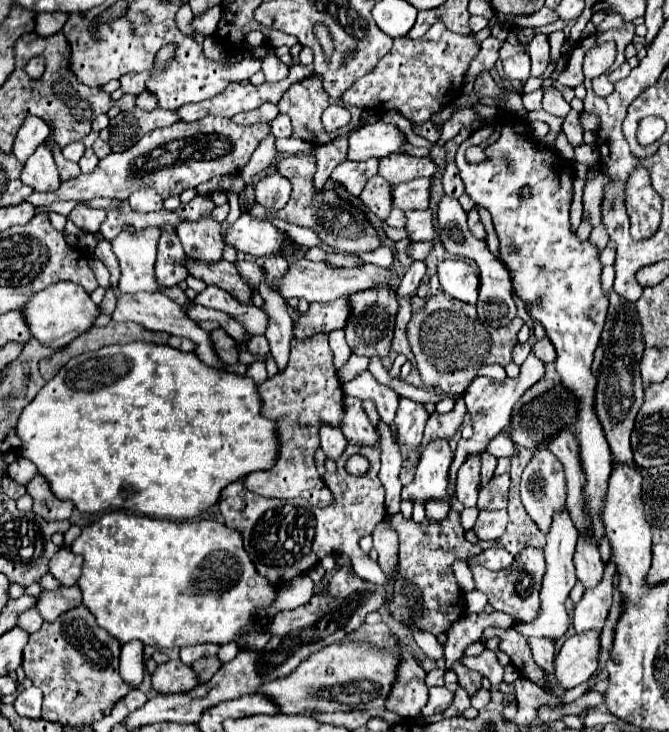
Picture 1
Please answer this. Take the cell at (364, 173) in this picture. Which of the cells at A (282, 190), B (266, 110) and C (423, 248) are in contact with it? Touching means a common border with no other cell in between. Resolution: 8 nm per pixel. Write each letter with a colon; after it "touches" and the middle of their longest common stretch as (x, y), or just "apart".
A: apart
B: apart
C: apart

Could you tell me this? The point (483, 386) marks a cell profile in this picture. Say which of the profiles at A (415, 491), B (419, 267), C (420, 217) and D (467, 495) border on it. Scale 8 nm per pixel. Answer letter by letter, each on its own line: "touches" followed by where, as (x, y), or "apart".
A: touches (448, 477)
B: apart
C: apart
D: touches (459, 468)

